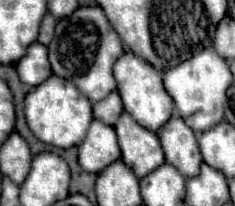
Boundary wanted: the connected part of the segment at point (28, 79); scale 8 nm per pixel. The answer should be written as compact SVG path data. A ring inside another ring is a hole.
M40 42L30 44L26 48L26 54L16 62L16 70L20 80L28 86L38 86L40 82L44 82L52 74L46 46Z

